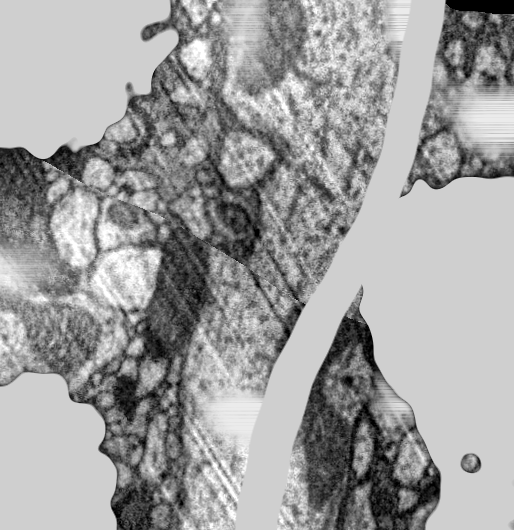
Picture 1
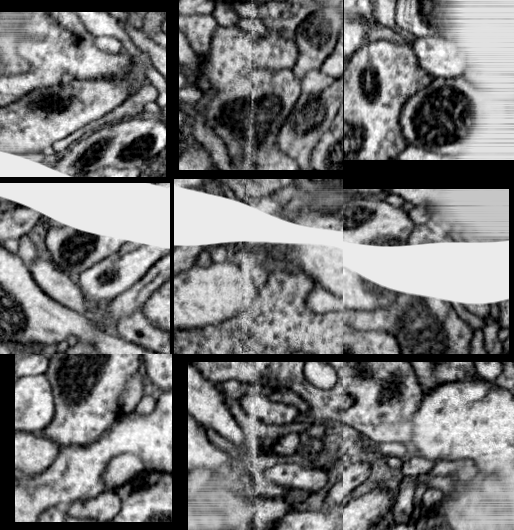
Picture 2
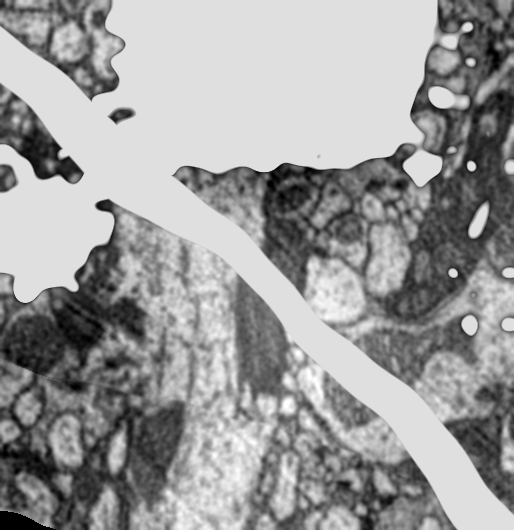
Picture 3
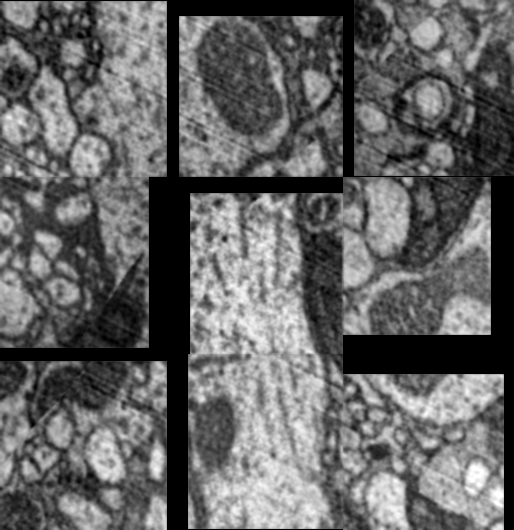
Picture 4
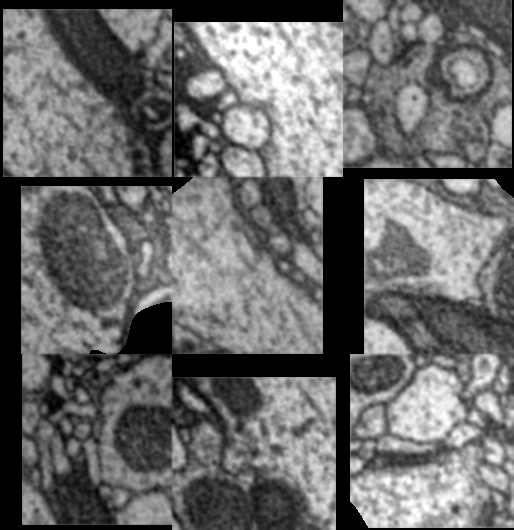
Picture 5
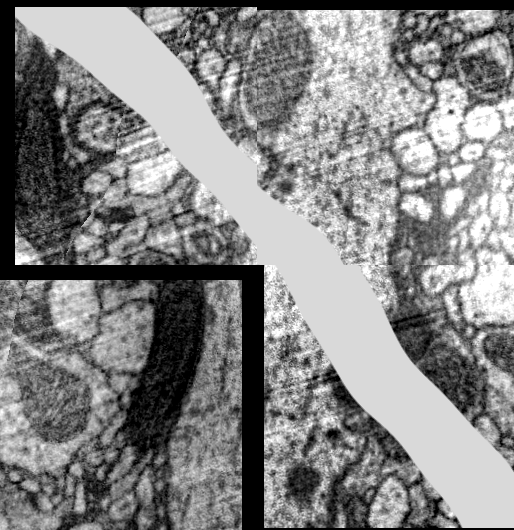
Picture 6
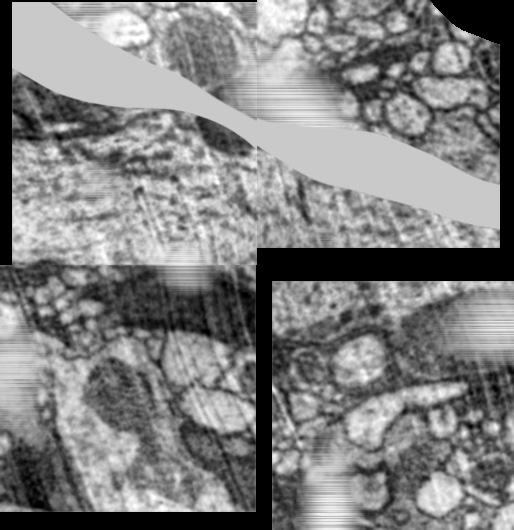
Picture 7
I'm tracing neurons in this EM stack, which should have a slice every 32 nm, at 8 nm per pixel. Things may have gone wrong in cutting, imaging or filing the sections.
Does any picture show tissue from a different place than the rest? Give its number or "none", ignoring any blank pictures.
2

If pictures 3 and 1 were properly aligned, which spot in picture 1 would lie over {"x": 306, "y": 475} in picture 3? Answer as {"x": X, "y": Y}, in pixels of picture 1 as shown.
{"x": 138, "y": 430}

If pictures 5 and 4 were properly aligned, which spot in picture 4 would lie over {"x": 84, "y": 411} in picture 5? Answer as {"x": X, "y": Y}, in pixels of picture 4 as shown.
{"x": 392, "y": 425}

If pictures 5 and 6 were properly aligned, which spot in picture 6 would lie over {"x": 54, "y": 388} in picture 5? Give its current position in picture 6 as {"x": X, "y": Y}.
{"x": 83, "y": 509}

